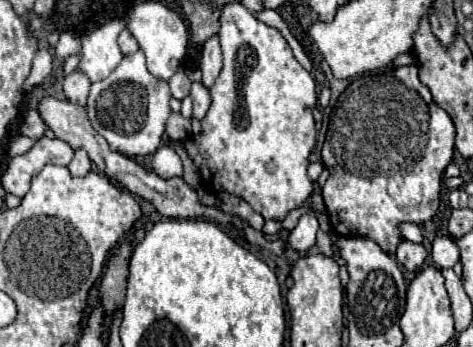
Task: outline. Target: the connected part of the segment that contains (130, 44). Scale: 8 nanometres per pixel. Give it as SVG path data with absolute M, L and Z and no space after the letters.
M123 29L121 35L119 35L119 47L121 47L123 55L131 55L131 53L135 53L139 49L139 43L127 29Z

